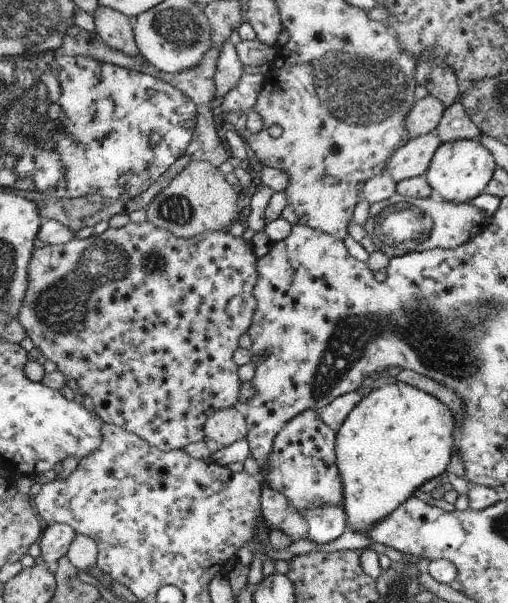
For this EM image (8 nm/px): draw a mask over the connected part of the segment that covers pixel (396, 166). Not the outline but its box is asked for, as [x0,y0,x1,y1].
[383,132,440,183]

